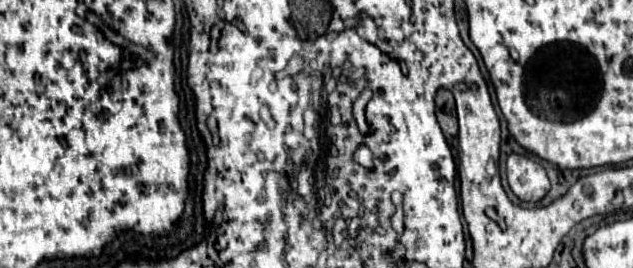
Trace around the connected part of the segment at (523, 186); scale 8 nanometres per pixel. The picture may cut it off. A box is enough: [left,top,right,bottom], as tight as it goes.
[507,154,549,202]

